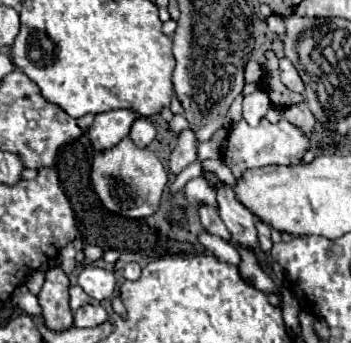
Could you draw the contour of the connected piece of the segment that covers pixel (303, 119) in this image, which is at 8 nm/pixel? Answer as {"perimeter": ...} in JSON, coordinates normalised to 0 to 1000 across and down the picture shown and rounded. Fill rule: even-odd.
{"perimeter":[[[855,294],[849,306],[832,306],[832,312],[815,312],[803,324],[809,347],[821,347],[832,364],[855,370],[872,394],[895,394],[895,364],[900,364],[900,347],[895,335],[883,329],[877,318],[877,300],[872,294]]]}

